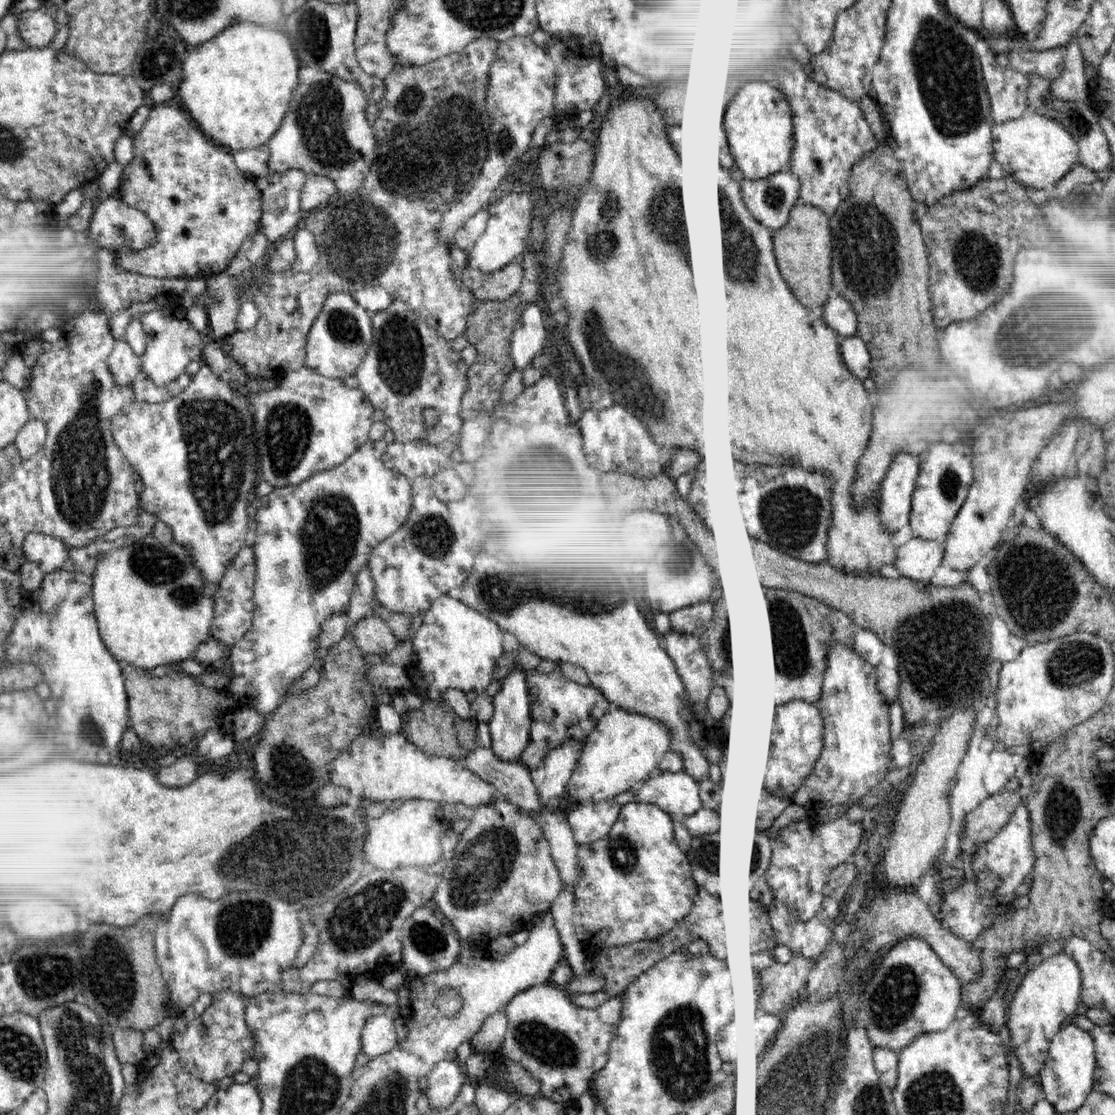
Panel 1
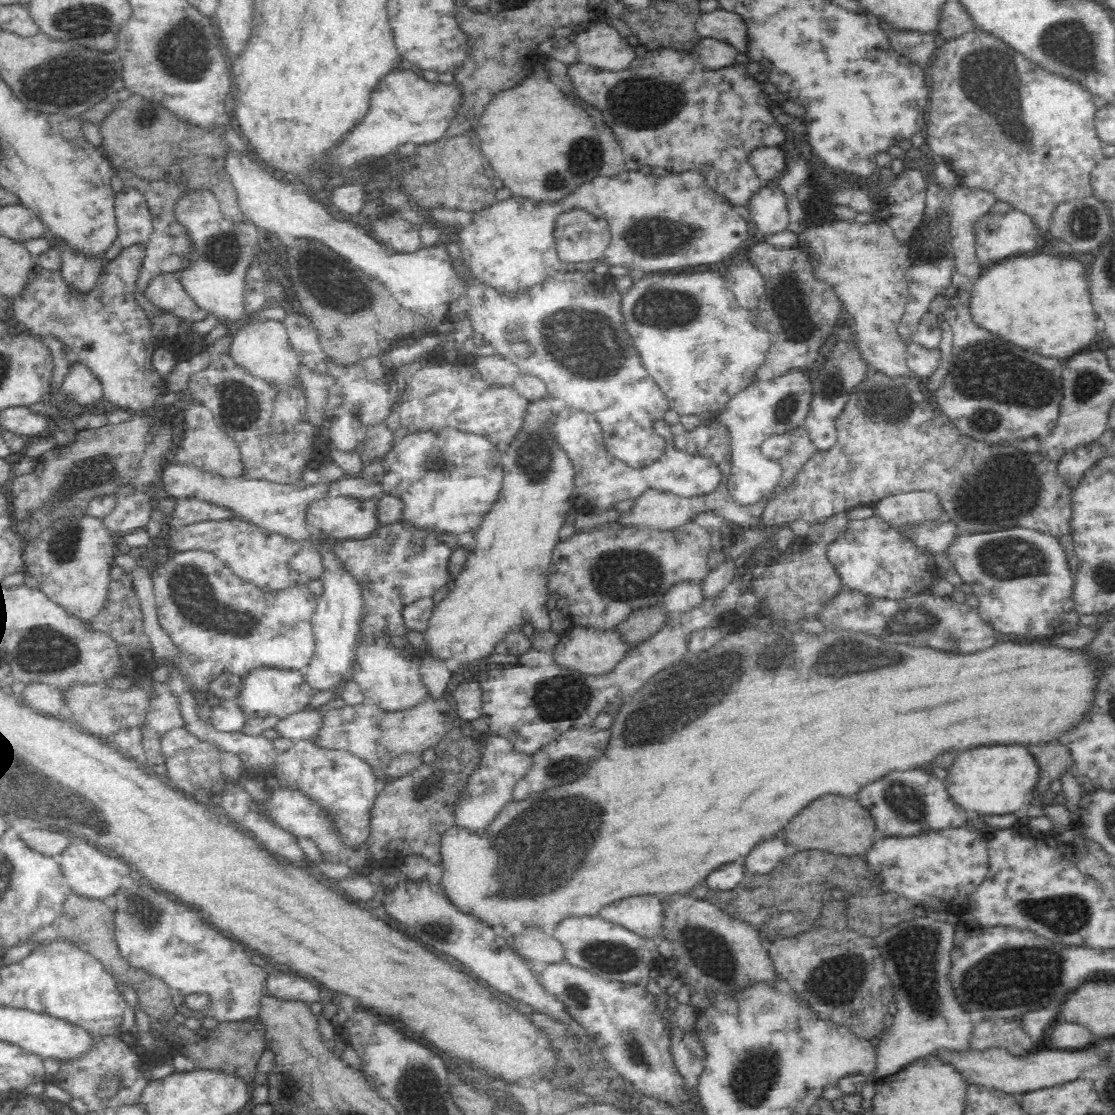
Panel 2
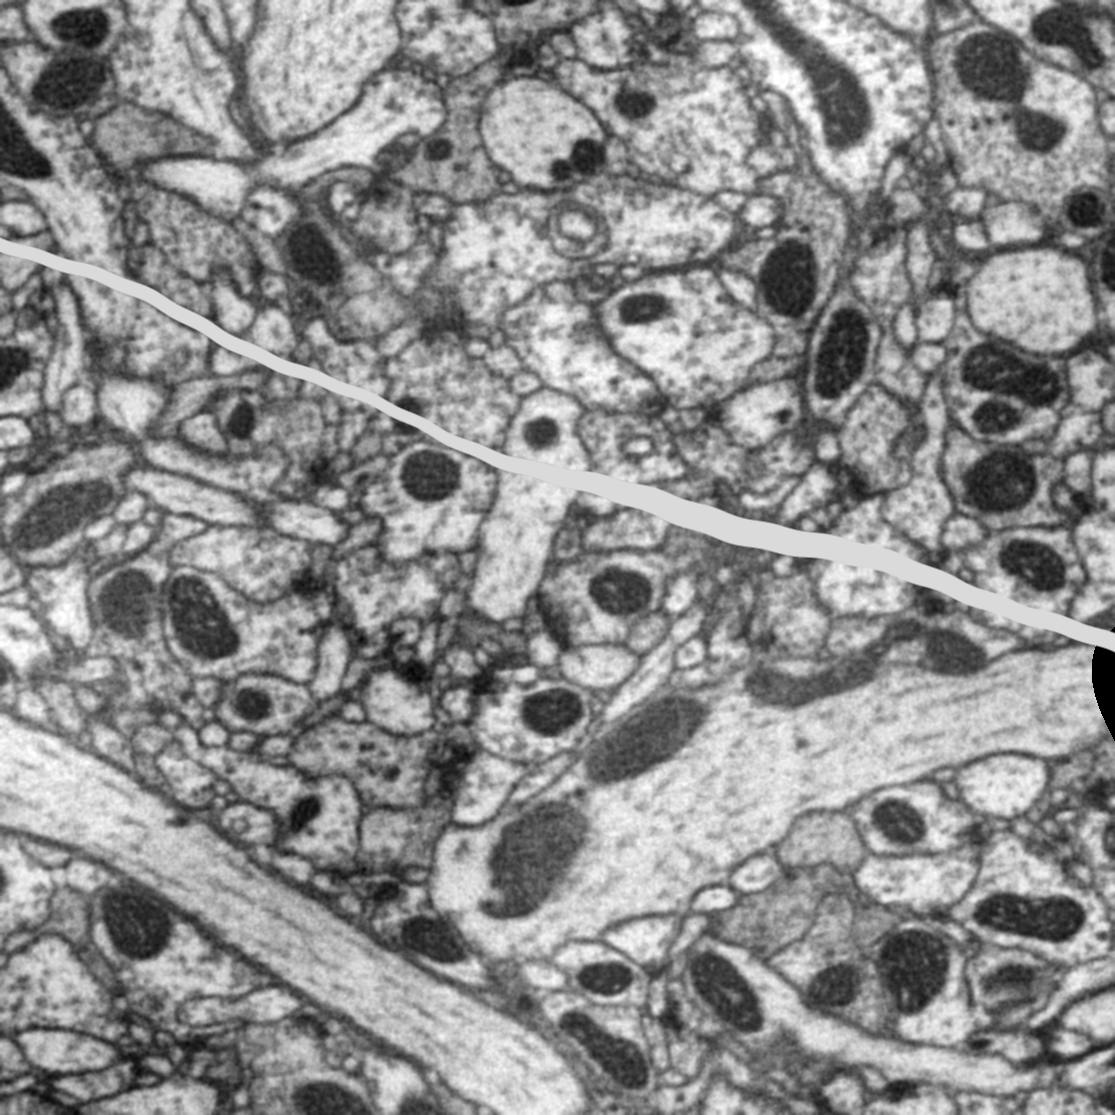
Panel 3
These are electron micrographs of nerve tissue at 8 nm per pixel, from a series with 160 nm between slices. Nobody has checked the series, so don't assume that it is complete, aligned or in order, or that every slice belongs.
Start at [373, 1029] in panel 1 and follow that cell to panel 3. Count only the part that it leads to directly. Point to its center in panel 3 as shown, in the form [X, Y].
[78, 406]

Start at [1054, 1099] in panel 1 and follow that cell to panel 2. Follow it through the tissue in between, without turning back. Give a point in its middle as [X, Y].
[49, 1037]

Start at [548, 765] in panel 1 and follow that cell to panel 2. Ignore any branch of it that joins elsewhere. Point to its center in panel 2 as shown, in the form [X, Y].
[281, 508]

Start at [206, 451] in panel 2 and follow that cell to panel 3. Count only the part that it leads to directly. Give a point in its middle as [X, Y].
[200, 432]

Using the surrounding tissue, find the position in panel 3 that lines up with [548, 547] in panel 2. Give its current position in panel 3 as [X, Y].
[545, 556]

